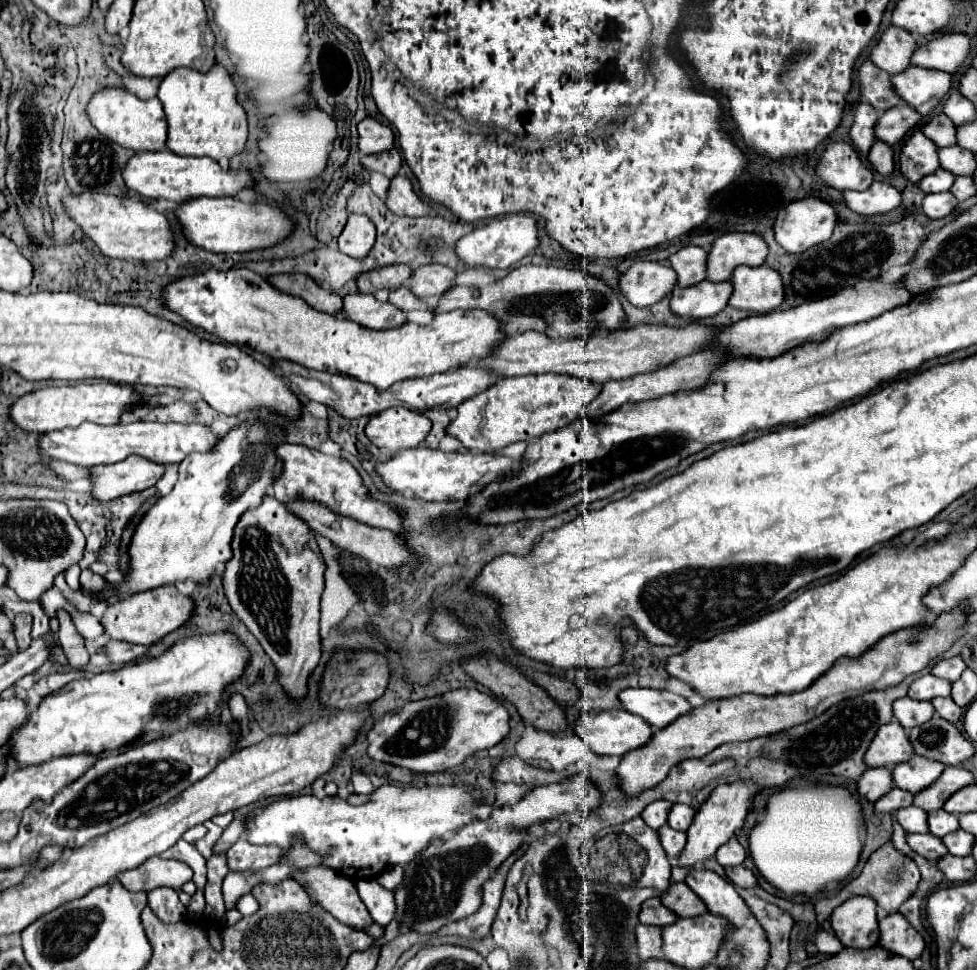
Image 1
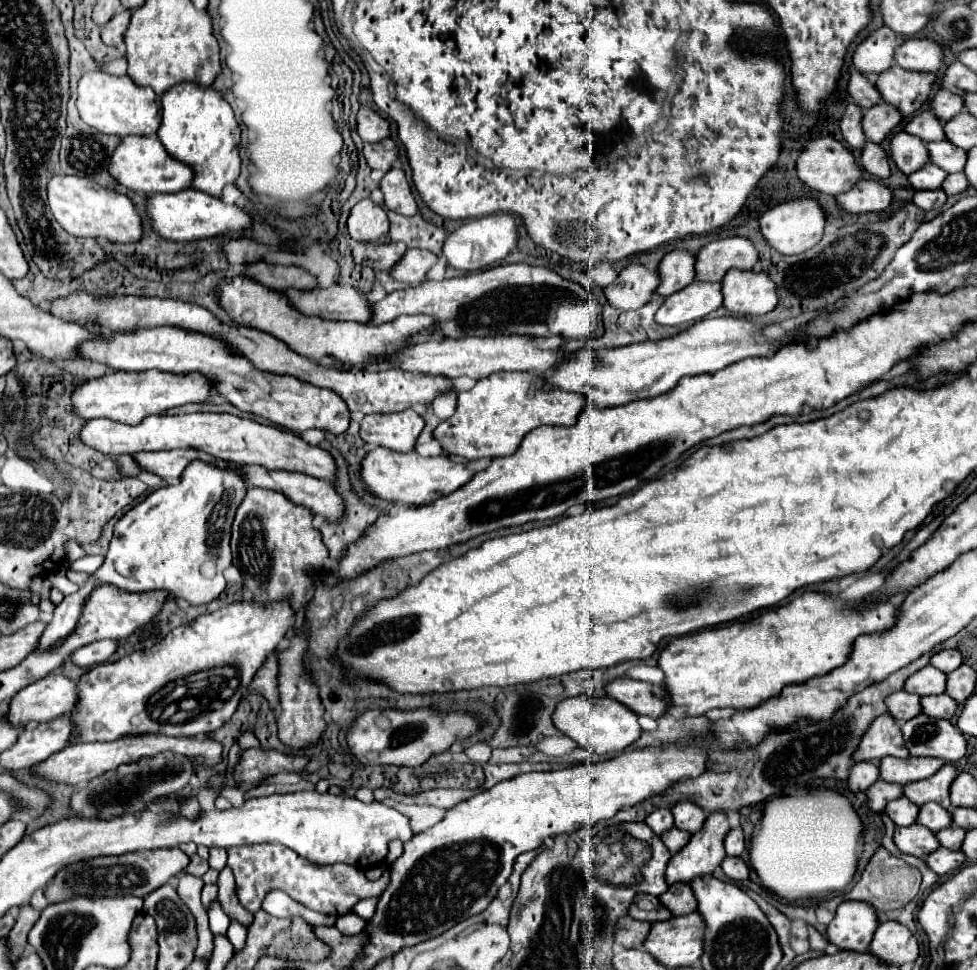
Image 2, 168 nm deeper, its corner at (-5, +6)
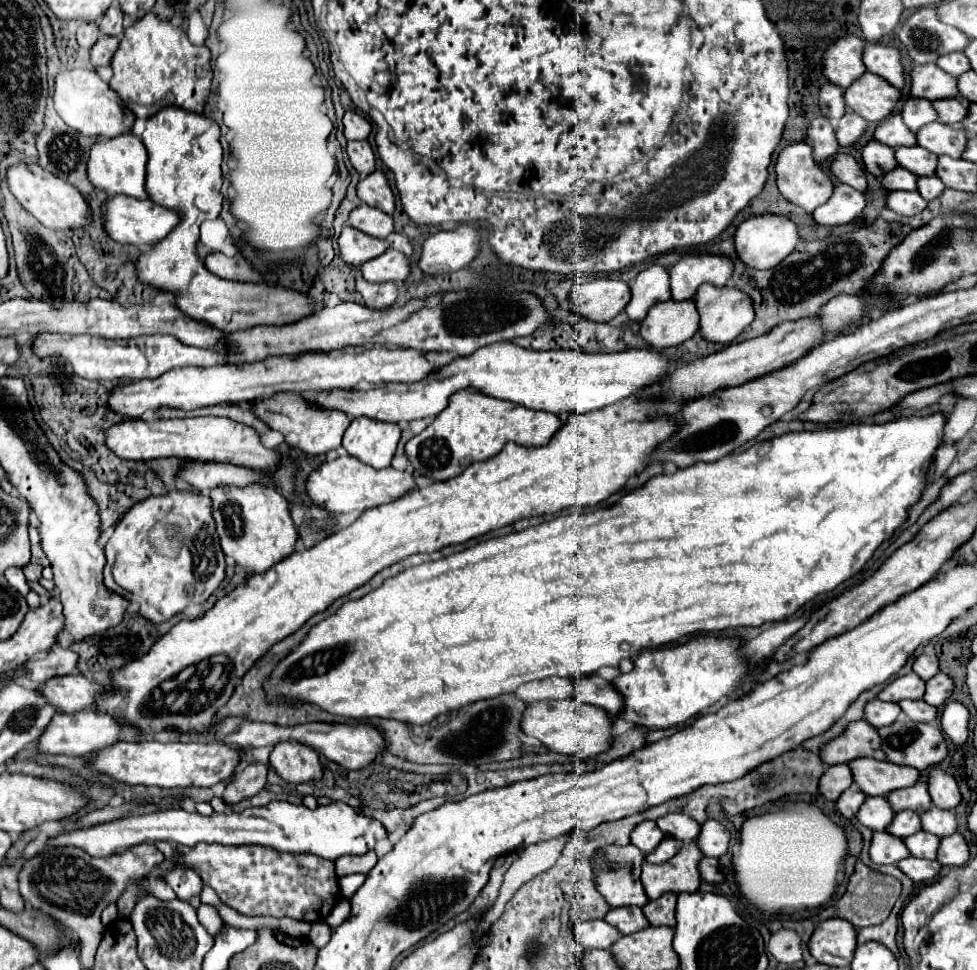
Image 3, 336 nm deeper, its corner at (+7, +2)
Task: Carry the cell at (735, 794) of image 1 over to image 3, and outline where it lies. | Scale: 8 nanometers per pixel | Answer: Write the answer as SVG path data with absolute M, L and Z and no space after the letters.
M686 843L680 853L662 865L652 865L644 861L642 865L642 885L648 899L658 899L662 893L692 893L698 891L700 871L698 861L702 859L696 843Z

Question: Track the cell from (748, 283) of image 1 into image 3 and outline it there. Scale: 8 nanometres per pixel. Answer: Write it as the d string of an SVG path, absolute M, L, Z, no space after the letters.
M700 285L694 297L694 305L700 315L698 331L706 341L728 345L732 343L752 321L754 321L754 307L752 299L736 287L714 287L714 285Z

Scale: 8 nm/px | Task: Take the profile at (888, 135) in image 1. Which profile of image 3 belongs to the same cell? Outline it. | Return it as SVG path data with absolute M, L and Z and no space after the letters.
M848 111L838 123L836 123L836 139L838 145L842 147L850 147L858 141L858 137L866 131L868 121L864 121L862 117L858 117L856 113Z

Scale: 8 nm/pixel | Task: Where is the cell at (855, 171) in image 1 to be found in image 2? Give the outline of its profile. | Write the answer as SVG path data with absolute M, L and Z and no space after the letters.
M832 135L818 137L818 139L810 141L806 145L806 149L802 151L802 155L798 157L796 171L798 171L800 181L804 181L810 189L822 191L822 193L830 193L830 195L838 195L838 193L848 191L864 175L864 171L860 169L854 153L844 143L836 141Z

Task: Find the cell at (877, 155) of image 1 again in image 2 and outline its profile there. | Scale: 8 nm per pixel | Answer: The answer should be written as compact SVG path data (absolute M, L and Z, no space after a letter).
M868 141L866 147L862 149L862 157L860 157L860 165L864 171L872 173L878 179L888 179L890 177L890 157L888 153L878 145Z

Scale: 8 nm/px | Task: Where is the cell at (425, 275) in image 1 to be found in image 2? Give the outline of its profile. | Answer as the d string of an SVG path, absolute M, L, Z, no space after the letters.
M408 249L406 255L402 257L400 265L396 265L390 275L396 281L408 283L408 285L418 285L426 281L426 273L438 263L438 257L432 251L424 249Z

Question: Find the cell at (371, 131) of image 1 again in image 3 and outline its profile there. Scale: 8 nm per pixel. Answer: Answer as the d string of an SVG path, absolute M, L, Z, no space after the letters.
M346 111L344 113L344 137L348 141L352 139L368 139L372 127L368 123L368 119L364 119L362 115L354 113L354 111Z

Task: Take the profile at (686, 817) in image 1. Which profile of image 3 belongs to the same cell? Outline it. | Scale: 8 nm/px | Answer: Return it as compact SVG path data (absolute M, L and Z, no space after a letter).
M668 813L668 815L660 817L656 823L668 837L674 837L674 839L684 841L684 843L694 841L700 833L700 825L684 813Z

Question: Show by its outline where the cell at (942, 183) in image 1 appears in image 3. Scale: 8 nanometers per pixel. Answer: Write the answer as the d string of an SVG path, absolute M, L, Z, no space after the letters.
M896 167L892 169L892 173L886 173L884 177L880 177L880 185L888 191L898 191L898 189L904 189L904 191L916 191L916 175L910 173L908 169L902 169L902 167Z

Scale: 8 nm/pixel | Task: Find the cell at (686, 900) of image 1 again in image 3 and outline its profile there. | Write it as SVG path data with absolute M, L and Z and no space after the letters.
M664 893L660 899L656 901L648 901L642 911L646 915L646 919L650 921L652 927L674 927L676 919L674 919L674 911L676 911L676 893Z

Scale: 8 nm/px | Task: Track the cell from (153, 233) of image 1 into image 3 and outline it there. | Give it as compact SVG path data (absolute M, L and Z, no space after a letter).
M16 163L6 169L6 181L12 195L20 201L20 205L32 213L42 225L50 229L70 231L74 227L84 227L90 223L90 207L88 201L80 195L76 187L66 183L64 179L48 173L36 163Z

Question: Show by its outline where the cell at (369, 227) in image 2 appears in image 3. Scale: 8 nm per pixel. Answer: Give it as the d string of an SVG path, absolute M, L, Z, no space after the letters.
M360 205L350 213L348 223L356 229L360 229L362 233L370 235L370 237L378 237L378 239L386 239L392 231L394 231L394 221L392 215L370 207L370 205Z

